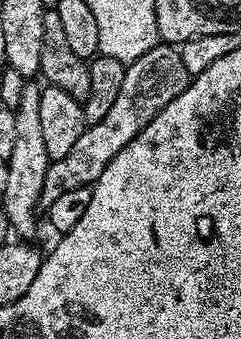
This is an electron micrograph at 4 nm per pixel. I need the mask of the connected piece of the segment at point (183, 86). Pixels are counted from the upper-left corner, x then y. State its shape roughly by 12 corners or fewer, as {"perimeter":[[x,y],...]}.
{"perimeter":[[157,43],[127,65],[102,122],[49,163],[48,209],[95,184],[190,77],[180,53]]}

